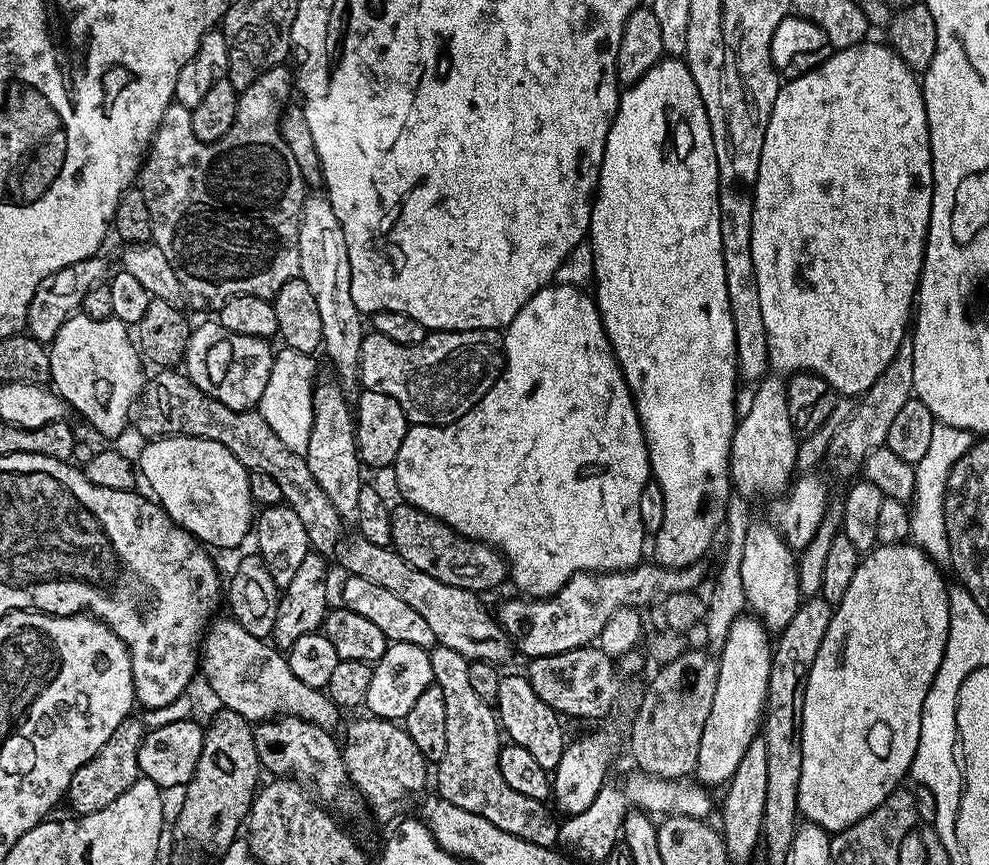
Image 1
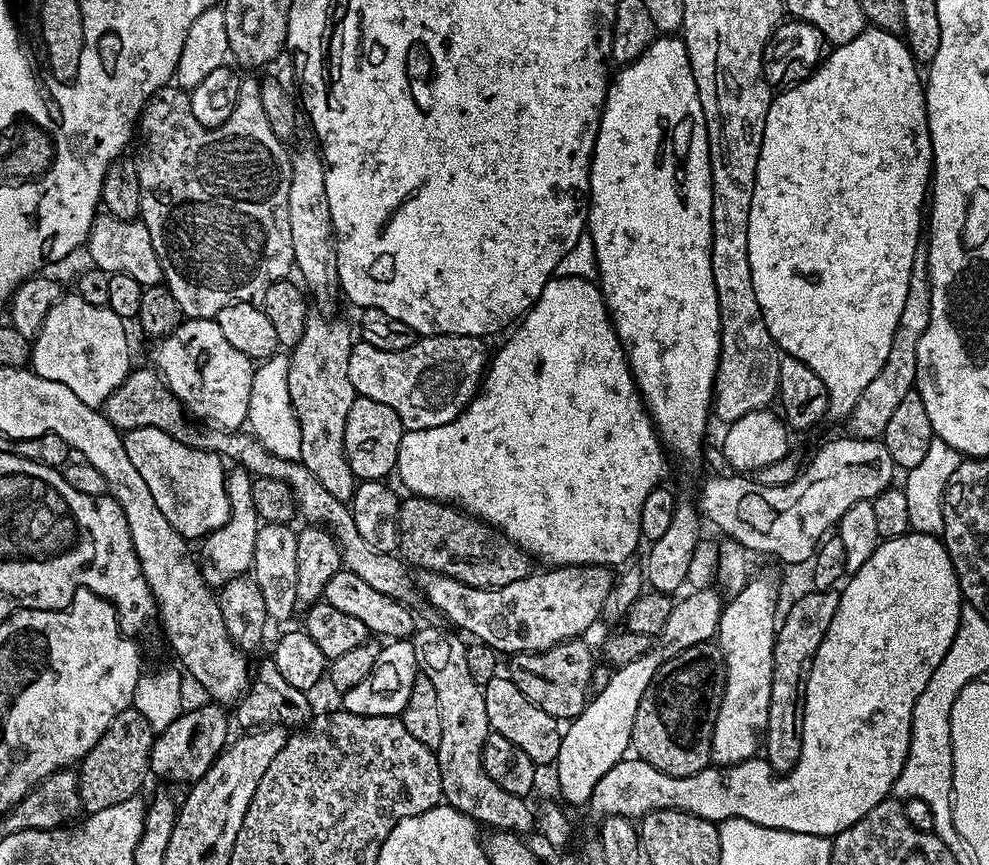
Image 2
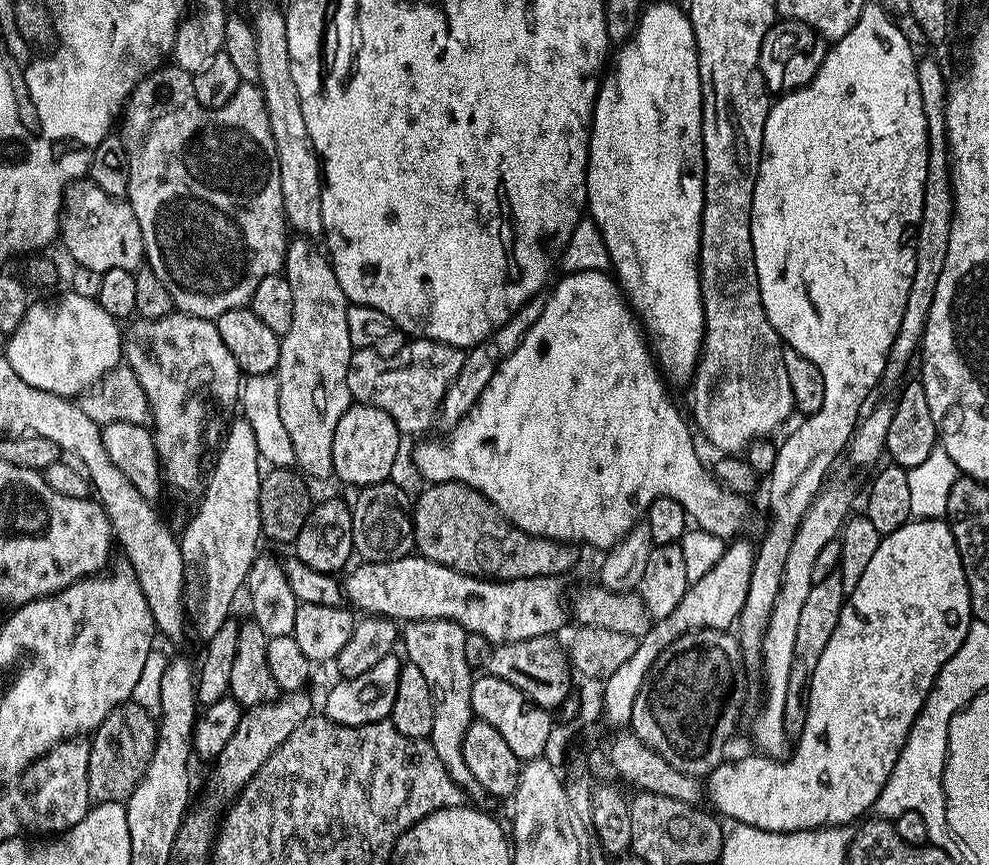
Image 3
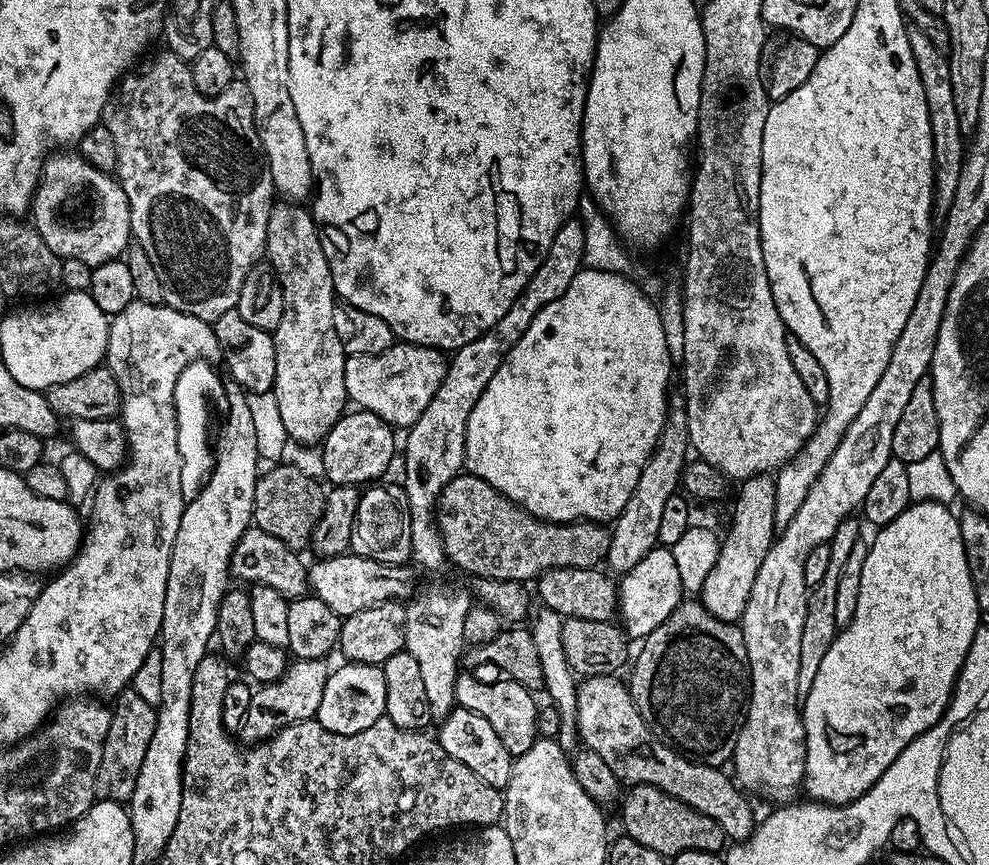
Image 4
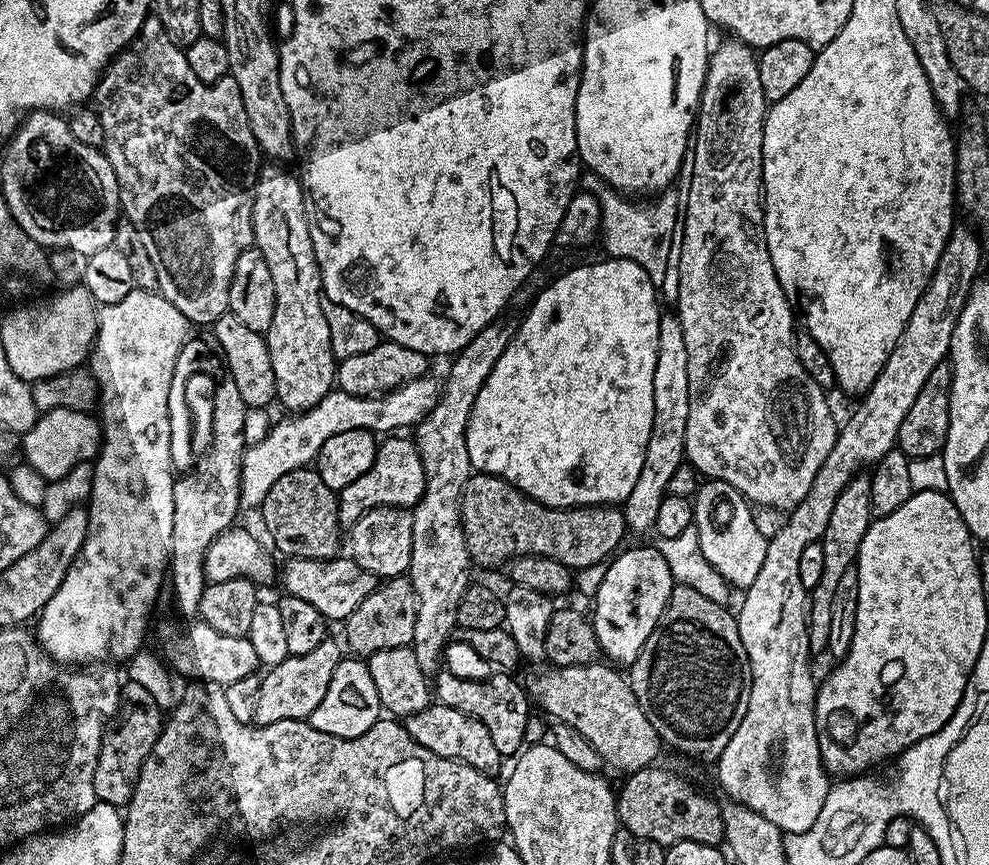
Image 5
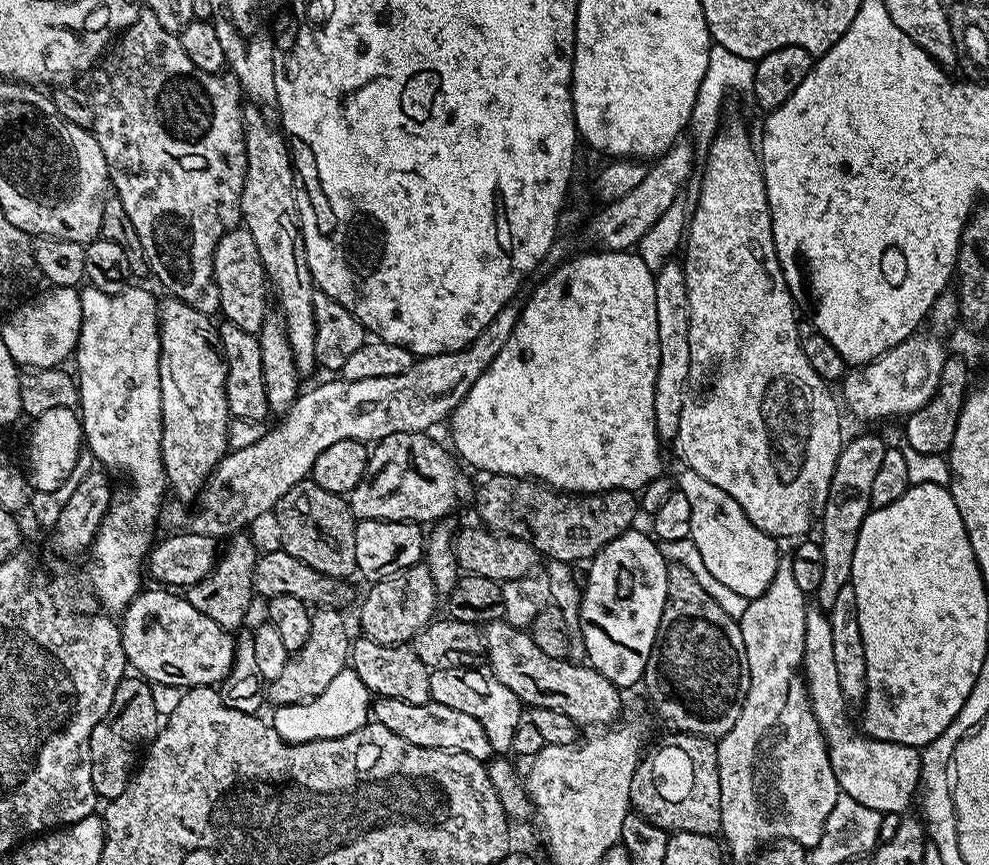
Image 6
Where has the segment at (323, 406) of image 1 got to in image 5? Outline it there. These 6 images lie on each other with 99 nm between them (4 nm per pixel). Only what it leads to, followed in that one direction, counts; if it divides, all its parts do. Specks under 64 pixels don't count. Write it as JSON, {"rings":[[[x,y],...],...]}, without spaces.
{"rings":[[[268,166],[261,171],[260,181],[256,184],[256,197],[254,198],[254,210],[252,211],[252,225],[254,226],[255,241],[254,246],[262,254],[262,258],[266,258],[266,266],[270,266],[270,274],[274,274],[274,294],[276,301],[274,302],[274,322],[270,326],[270,330],[266,333],[268,341],[268,349],[270,350],[270,366],[274,366],[274,378],[276,379],[276,400],[284,403],[289,413],[299,414],[305,412],[308,408],[313,408],[318,402],[322,402],[322,398],[326,398],[328,393],[333,391],[336,384],[336,369],[338,361],[330,346],[330,326],[326,326],[326,314],[324,306],[325,297],[322,295],[324,287],[320,281],[320,267],[316,261],[314,254],[314,242],[310,238],[310,221],[308,218],[308,210],[306,207],[306,189],[299,179],[296,180],[288,172],[283,172],[283,167]]]}

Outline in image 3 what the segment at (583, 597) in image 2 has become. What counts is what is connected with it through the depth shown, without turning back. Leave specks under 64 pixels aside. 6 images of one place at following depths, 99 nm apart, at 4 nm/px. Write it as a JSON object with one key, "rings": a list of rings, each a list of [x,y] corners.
{"rings":[[[413,554],[411,556],[403,556],[397,560],[387,560],[381,564],[374,564],[371,562],[357,563],[357,568],[353,567],[351,571],[347,573],[348,577],[343,577],[342,580],[342,596],[345,601],[353,609],[361,608],[361,613],[375,614],[378,616],[386,616],[390,620],[397,622],[411,622],[413,620],[449,620],[454,622],[458,626],[462,626],[467,633],[477,632],[482,634],[486,638],[490,638],[492,645],[497,646],[499,644],[519,642],[523,639],[536,638],[539,635],[551,636],[559,633],[558,630],[564,624],[564,619],[567,621],[570,616],[569,609],[566,607],[566,596],[564,600],[564,580],[559,576],[543,576],[542,578],[518,578],[517,580],[479,580],[477,576],[467,576],[462,574],[458,570],[450,570],[446,566],[442,566],[438,562],[430,562],[425,556],[419,554]]]}

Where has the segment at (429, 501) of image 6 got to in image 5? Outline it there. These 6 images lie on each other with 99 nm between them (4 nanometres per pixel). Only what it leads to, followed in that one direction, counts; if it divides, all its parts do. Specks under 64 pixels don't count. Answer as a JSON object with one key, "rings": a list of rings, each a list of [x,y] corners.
{"rings":[[[392,434],[379,441],[374,458],[374,466],[362,474],[362,478],[350,482],[338,493],[338,518],[341,525],[351,526],[362,518],[371,508],[380,508],[390,504],[398,508],[409,510],[416,507],[422,498],[426,486],[426,474],[422,466],[422,458],[416,449],[415,439],[408,440],[404,434]]]}

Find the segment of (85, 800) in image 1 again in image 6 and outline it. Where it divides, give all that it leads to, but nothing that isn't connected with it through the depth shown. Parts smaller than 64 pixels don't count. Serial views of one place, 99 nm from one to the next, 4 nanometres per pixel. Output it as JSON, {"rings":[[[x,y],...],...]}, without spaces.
{"rings":[[[135,674],[125,675],[124,681],[114,690],[114,702],[110,710],[90,734],[90,778],[101,801],[118,798],[118,794],[126,790],[138,764],[136,751],[151,744],[161,727],[162,717],[158,710],[154,710],[152,685]]]}

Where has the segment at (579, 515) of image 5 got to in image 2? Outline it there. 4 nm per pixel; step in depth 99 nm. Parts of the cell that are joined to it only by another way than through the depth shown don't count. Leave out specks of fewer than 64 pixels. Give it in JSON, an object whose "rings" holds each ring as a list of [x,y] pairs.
{"rings":[[[405,495],[400,502],[398,552],[413,569],[437,572],[475,588],[501,588],[533,575],[533,557],[519,544],[455,504]]]}

